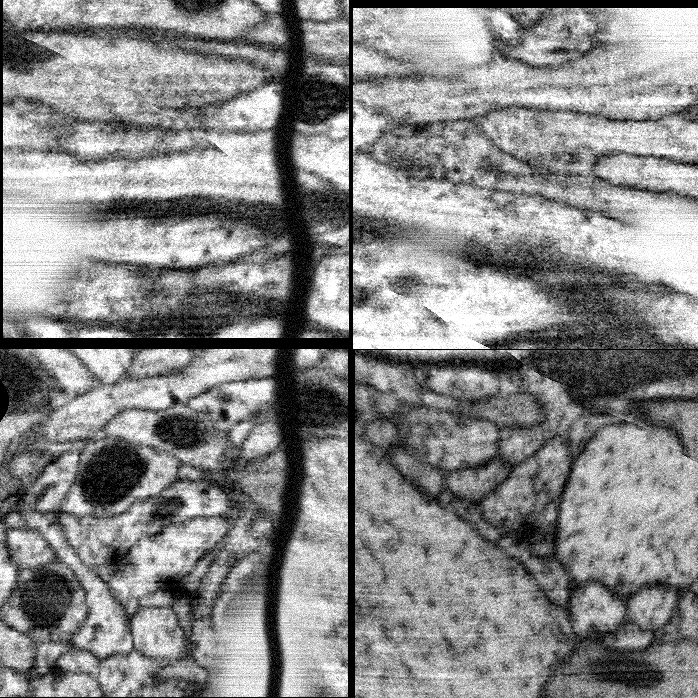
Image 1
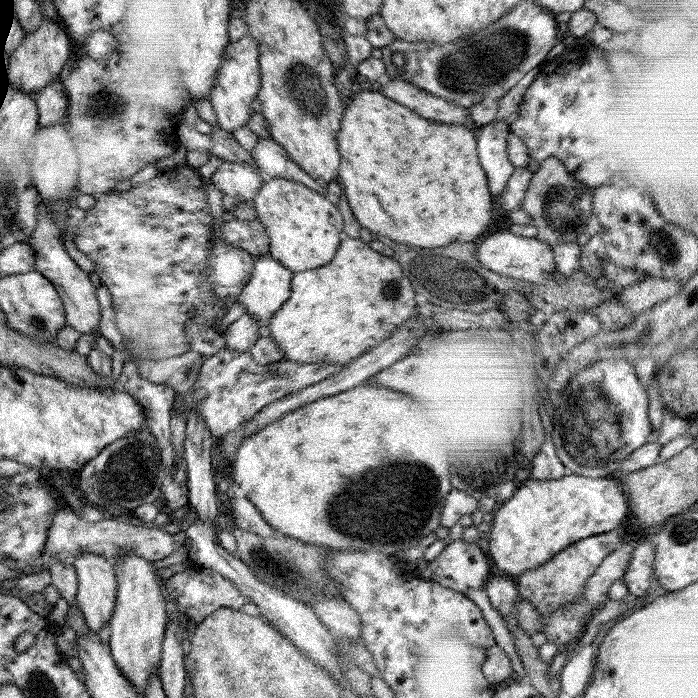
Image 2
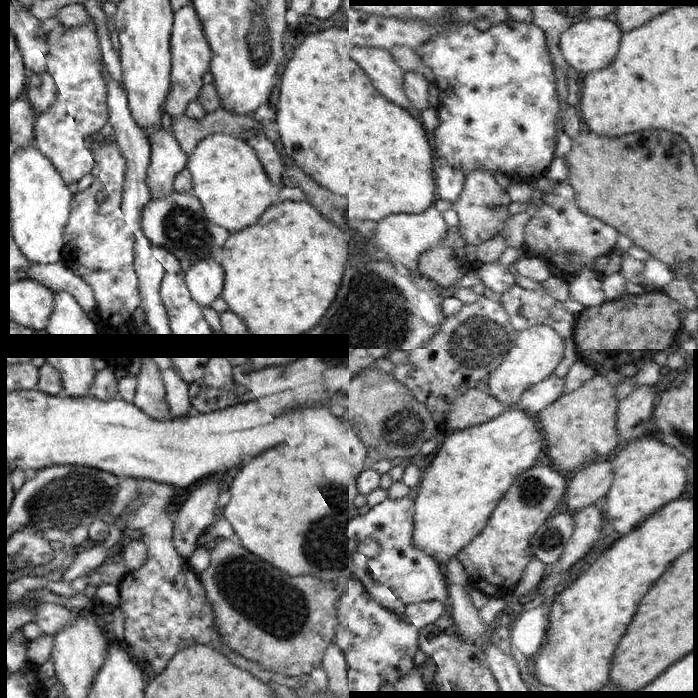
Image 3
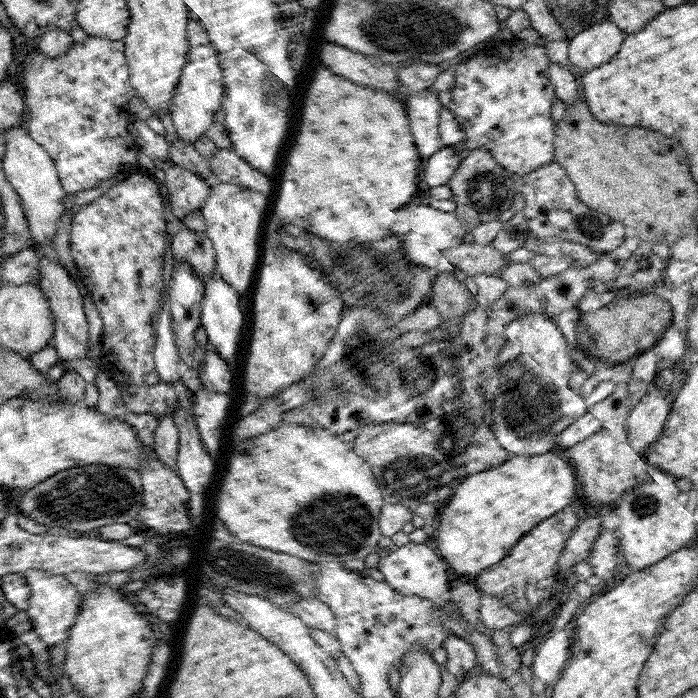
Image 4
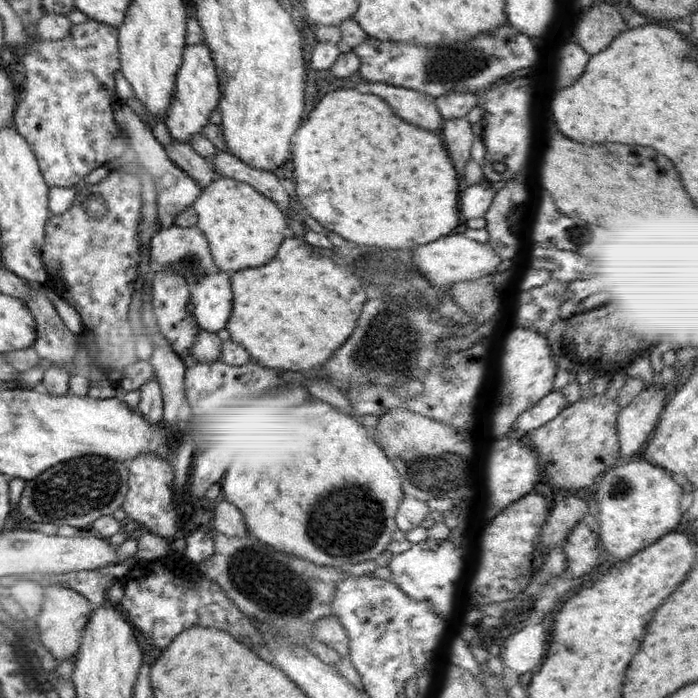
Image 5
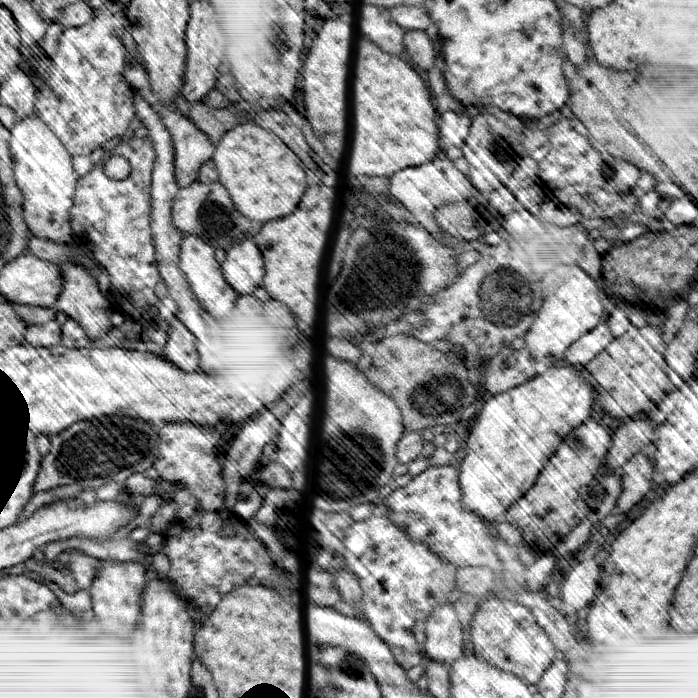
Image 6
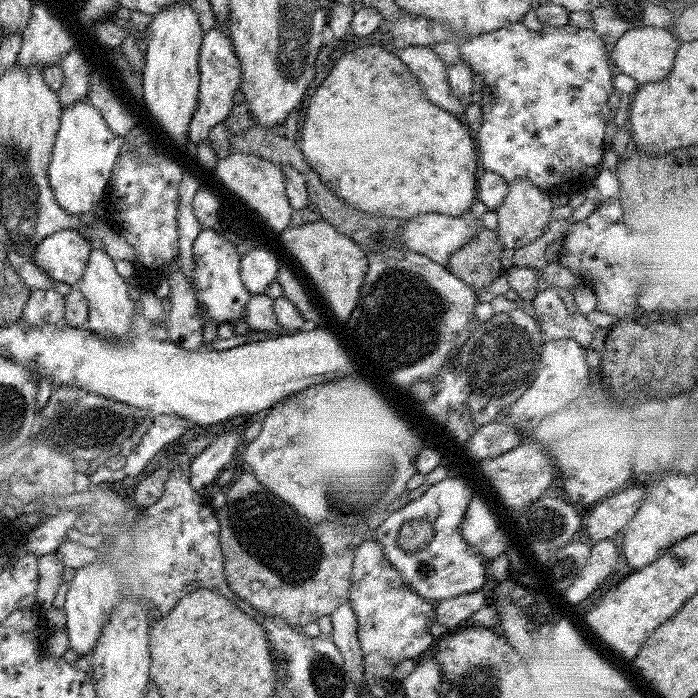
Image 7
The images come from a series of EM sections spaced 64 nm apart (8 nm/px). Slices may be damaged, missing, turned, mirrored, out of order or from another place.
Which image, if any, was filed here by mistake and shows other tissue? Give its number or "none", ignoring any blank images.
1

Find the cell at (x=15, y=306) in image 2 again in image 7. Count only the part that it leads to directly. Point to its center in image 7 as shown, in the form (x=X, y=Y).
(x=64, y=256)

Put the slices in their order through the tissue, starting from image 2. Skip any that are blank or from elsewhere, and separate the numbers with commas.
2, 4, 5, 6, 3, 7

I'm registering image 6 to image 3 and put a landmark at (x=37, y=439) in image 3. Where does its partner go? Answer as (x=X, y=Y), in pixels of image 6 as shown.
(x=64, y=395)

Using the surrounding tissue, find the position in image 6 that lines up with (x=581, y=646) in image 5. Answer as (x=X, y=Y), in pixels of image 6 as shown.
(x=631, y=573)

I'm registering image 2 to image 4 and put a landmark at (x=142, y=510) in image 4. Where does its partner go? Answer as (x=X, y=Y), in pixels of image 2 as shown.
(x=160, y=488)

